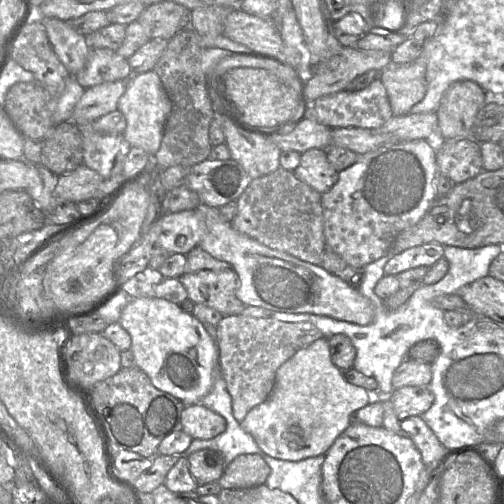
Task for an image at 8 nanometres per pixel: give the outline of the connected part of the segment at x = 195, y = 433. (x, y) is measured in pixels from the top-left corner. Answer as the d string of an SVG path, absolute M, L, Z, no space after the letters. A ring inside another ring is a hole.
M201 403L186 405L181 412L181 430L192 439L212 439L226 429L226 420Z

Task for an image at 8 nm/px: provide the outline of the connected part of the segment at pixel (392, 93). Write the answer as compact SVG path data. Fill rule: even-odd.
M423 52L408 64L391 62L380 72L379 78L388 94L394 116L409 114L427 91L426 60Z

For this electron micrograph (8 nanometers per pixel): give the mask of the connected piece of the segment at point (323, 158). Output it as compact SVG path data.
M310 149L300 155L294 175L314 190L323 194L338 181L339 172L329 163L327 149Z

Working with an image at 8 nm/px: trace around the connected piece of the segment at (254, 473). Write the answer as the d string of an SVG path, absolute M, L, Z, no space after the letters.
M241 454L226 465L217 483L223 489L247 489L263 485L269 473L260 454Z

